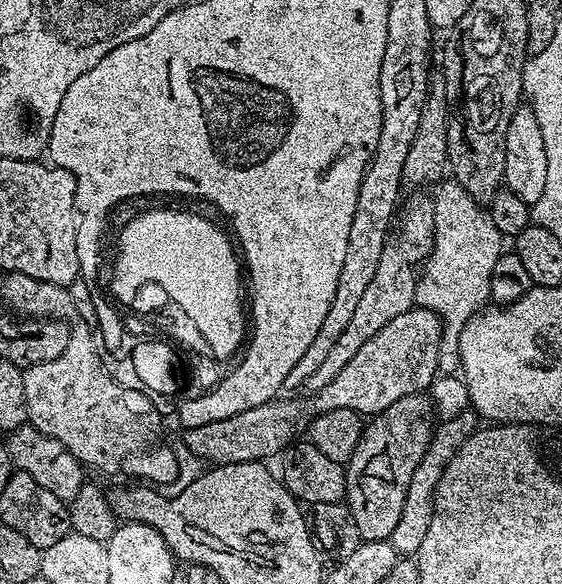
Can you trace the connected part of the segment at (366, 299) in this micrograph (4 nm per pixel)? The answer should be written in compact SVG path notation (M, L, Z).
M415 195L411 200L402 204L397 215L397 226L392 234L387 236L385 249L381 249L381 261L377 264L377 273L373 273L373 281L365 288L365 294L353 312L349 325L345 325L345 333L337 337L337 342L329 348L329 354L305 377L301 384L307 395L316 395L345 365L356 355L361 345L373 337L373 333L381 333L393 317L401 317L409 308L416 306L415 294L417 281L423 271L427 258L434 245L434 198L428 195Z

